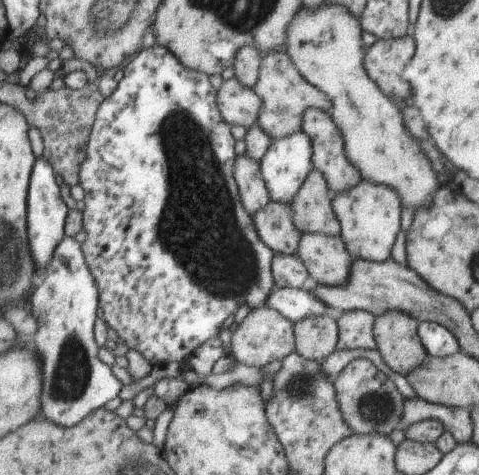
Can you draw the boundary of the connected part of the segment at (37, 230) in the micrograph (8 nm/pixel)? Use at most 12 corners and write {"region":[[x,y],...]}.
{"region":[[44,156],[31,174],[31,254],[45,276],[71,209]]}

